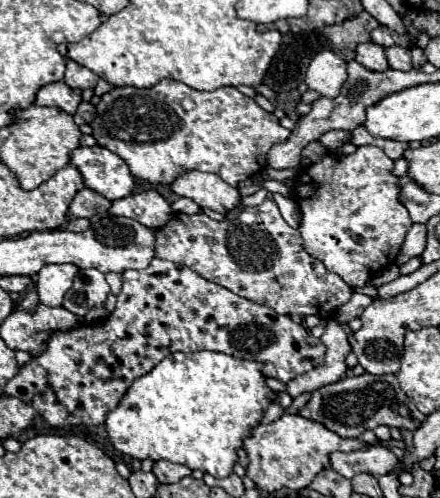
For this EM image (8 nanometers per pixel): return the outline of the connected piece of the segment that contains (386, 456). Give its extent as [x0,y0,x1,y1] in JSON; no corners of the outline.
[329,447,397,479]

